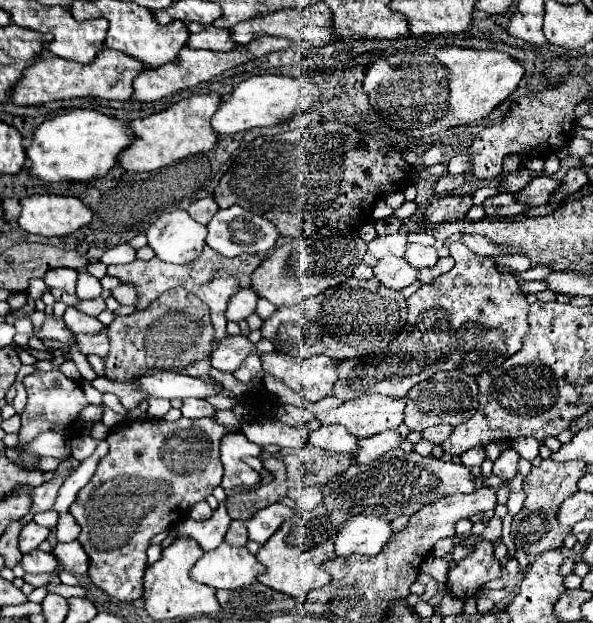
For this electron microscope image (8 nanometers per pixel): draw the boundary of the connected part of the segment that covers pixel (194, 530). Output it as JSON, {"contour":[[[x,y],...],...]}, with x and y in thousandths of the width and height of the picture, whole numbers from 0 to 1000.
{"contour":[[[371,804],[368,817],[361,817],[358,830],[351,836],[327,836],[320,830],[314,830],[310,836],[300,839],[300,862],[304,859],[317,859],[317,862],[327,862],[327,868],[344,881],[344,884],[358,884],[364,881],[374,868],[378,868],[378,859],[391,839],[391,830],[384,827],[384,817],[381,817],[381,804]]]}

